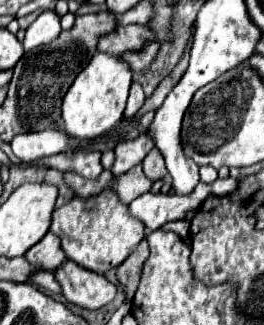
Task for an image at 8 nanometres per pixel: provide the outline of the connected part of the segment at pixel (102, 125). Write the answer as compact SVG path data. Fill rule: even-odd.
M97 52L87 64L87 68L75 78L63 100L63 128L69 132L69 136L93 140L113 130L123 120L131 82L131 68L121 56Z

